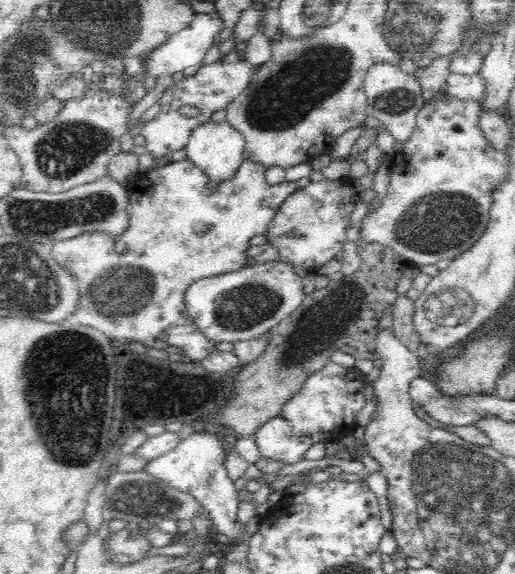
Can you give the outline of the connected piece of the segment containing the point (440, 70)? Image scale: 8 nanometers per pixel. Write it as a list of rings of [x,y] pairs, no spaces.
[[[451,56],[439,57],[429,67],[417,69],[415,76],[422,86],[422,96],[425,103],[439,97],[444,91],[451,73],[449,65],[452,59]]]

